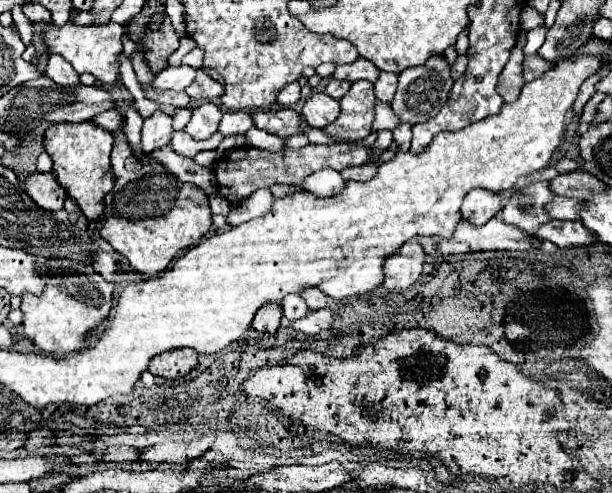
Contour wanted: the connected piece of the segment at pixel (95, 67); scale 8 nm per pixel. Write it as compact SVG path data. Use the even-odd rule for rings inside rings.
M68 21L62 27L54 27L52 23L48 23L44 31L44 41L46 41L46 47L52 53L62 55L76 69L76 73L92 73L96 81L104 85L112 85L120 79L118 55L122 53L122 35L124 35L124 27L118 23L108 23L102 27L96 27L96 25L82 27Z

